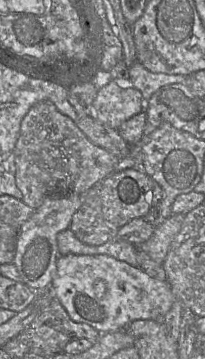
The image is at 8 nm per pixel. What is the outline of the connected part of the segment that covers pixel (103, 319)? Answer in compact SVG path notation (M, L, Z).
M60 255L50 291L73 321L88 324L101 334L124 330L135 320L162 321L176 299L167 281L155 279L140 267L133 267L108 255Z

